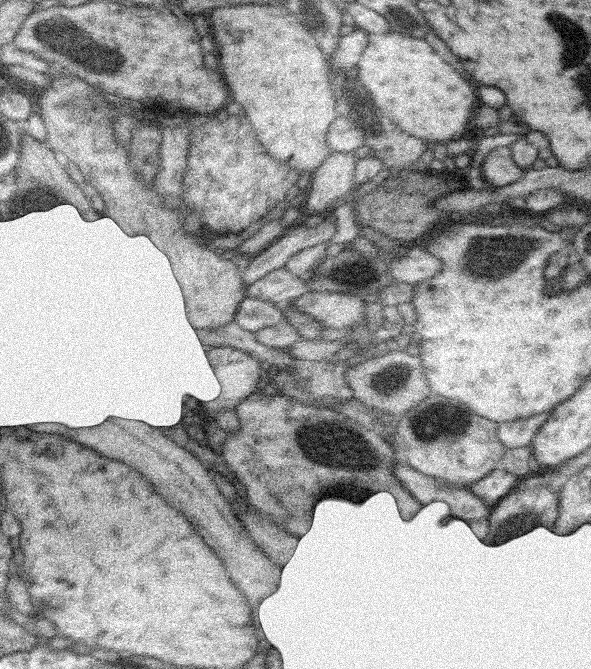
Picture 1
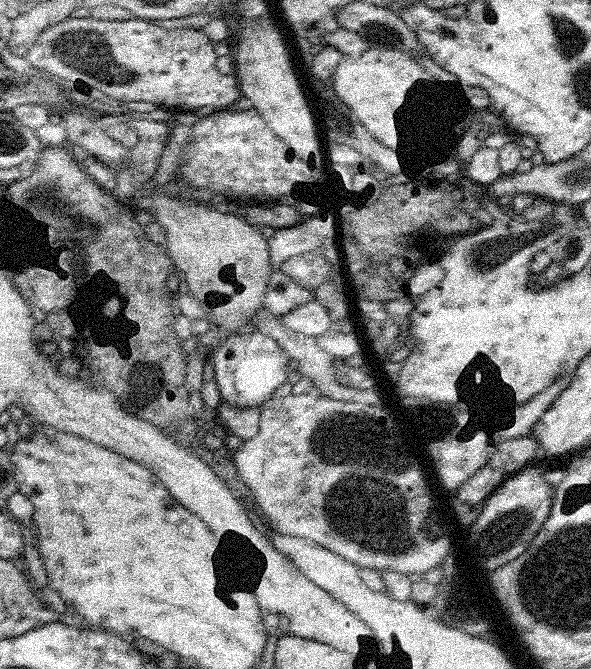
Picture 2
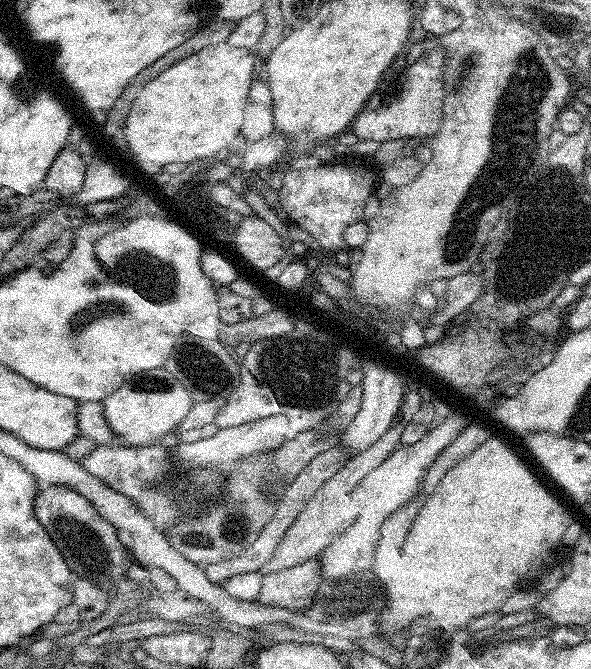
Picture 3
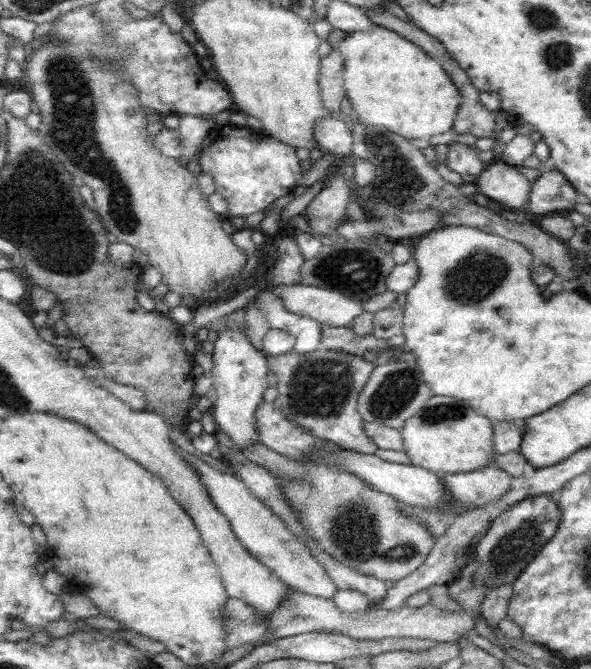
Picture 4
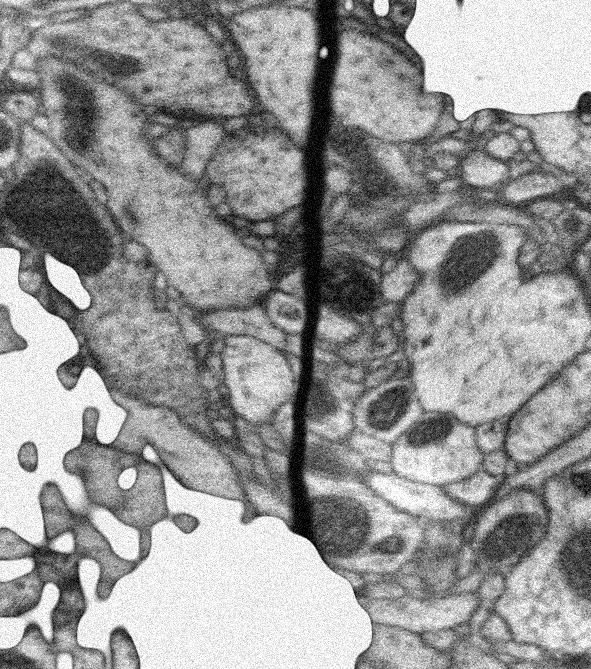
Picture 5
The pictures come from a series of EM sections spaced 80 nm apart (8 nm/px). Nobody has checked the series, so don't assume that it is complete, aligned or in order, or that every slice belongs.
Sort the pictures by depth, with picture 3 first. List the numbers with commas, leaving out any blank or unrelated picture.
3, 4, 5, 1, 2

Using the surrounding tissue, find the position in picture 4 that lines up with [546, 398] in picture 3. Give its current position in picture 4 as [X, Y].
[36, 369]

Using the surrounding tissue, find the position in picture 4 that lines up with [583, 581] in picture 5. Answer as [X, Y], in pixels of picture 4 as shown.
[589, 581]

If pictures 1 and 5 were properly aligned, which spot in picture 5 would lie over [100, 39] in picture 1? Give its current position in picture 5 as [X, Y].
[114, 48]

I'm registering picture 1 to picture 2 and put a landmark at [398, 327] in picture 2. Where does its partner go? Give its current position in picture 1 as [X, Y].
[410, 317]

